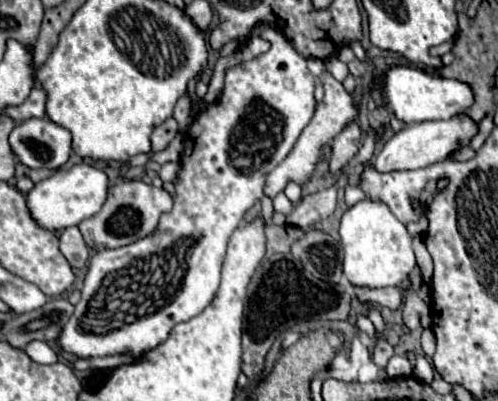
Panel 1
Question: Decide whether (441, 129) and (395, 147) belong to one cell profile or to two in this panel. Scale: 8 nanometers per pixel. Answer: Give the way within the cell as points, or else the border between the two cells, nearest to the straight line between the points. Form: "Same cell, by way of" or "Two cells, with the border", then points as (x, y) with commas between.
Same cell, by way of (417, 134)

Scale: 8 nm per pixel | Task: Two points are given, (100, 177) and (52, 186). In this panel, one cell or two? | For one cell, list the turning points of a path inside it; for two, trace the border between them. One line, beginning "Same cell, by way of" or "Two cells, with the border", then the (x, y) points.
Same cell, by way of (86, 189)

